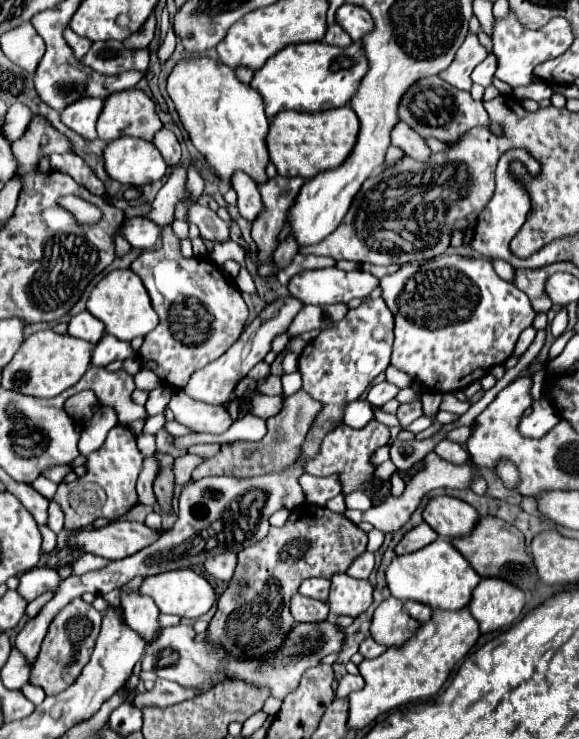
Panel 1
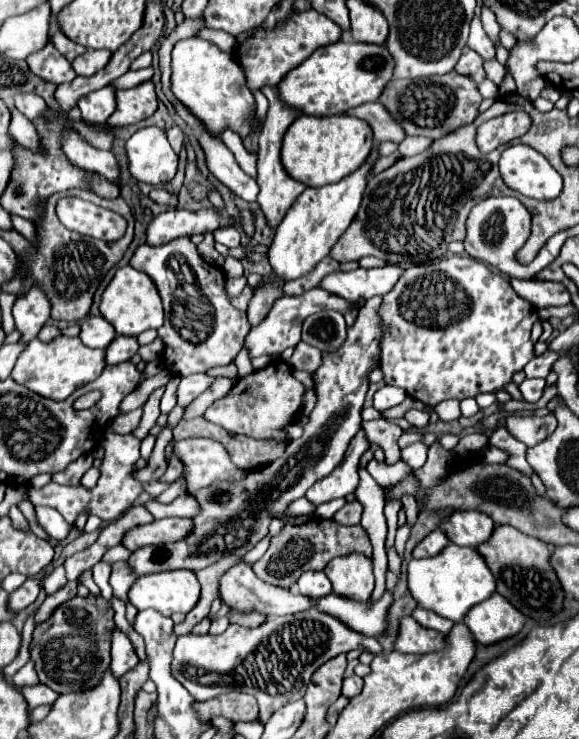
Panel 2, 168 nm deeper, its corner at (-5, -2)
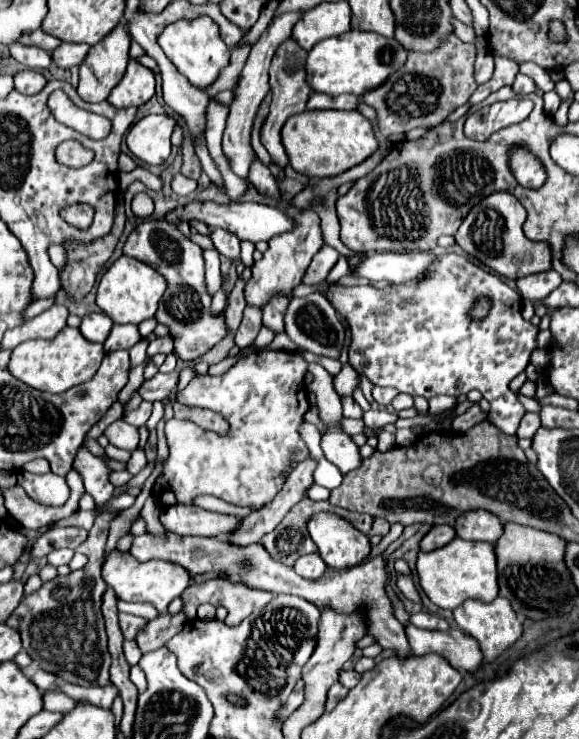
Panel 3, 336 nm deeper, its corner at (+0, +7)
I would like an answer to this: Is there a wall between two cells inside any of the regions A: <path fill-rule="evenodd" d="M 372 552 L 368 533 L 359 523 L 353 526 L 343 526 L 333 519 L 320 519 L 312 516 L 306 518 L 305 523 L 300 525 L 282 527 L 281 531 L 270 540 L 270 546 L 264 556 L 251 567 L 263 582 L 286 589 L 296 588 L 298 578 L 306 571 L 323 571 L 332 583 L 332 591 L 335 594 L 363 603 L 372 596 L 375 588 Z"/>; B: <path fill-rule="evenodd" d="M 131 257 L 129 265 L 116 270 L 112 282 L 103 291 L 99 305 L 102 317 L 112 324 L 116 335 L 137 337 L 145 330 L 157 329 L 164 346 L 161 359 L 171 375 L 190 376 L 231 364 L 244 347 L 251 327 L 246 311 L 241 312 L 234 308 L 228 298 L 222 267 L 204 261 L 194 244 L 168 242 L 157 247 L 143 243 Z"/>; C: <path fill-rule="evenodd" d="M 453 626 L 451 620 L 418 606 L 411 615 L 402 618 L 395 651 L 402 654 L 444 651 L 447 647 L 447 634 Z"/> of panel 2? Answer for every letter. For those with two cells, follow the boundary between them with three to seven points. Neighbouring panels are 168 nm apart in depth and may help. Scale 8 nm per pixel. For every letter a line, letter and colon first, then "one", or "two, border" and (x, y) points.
A: two, border (370, 557), (358, 551), (336, 555), (323, 571)
B: two, border (129, 265), (142, 271), (157, 288), (162, 302), (163, 313), (162, 323), (157, 329)
C: two, border (411, 614), (423, 627), (440, 631), (446, 635)

